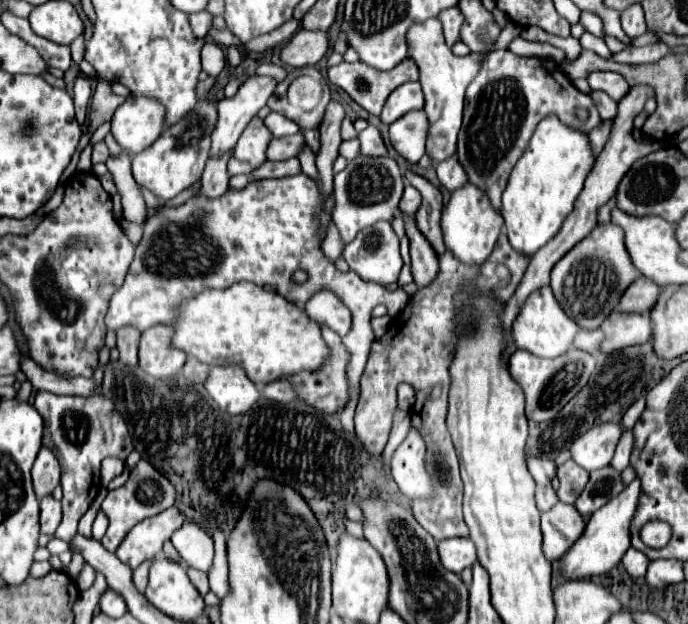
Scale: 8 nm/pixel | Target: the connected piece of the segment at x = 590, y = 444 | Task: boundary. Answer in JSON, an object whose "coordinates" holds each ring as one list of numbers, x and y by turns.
{"coordinates":[[604,423,604,425,592,427,572,443,570,447,572,459,586,471,608,465,612,461,620,433,622,433,620,423]]}

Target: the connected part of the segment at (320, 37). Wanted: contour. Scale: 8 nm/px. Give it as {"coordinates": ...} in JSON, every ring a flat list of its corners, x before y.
{"coordinates":[[300,29,284,47,282,61,290,67,316,65,328,51,328,31]]}

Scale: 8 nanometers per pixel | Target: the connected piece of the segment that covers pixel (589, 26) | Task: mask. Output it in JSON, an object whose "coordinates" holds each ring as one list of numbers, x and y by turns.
{"coordinates":[[584,11,584,13,582,13,582,17,580,17,580,23,586,27,586,31,594,33,596,37,602,37,602,35,604,35,602,21,600,21,600,17,596,17,594,13,588,13,588,11]]}

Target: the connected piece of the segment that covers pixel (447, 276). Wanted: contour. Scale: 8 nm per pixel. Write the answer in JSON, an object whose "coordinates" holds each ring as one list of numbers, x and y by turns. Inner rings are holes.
{"coordinates":[[506,233,498,237,498,243,490,257,484,261,484,265,472,269,458,261,450,251,440,255,440,273,434,279,432,285,418,289,406,309,396,315,390,321,390,327,384,337,376,339,372,343,372,351,362,375,362,389,360,389,360,401,356,407,354,423,356,433,364,441,366,449,374,455,384,451,384,445,388,441,392,415,396,409,396,387,402,381,408,381,414,385,416,391,416,403,414,403,414,425,420,429,424,441,426,441,426,469,432,477,434,485,434,497,432,499,416,499,412,503,416,521,436,539,448,539,448,537,468,537,468,527,462,517,462,479,458,471,458,457,452,445,452,439,448,437,444,419,446,419,446,405,448,405,448,387,450,387,450,375,448,365,454,357,454,347,458,341,456,325,458,325,458,313,452,305,452,295,456,289,472,281,476,289,488,291,492,289,500,301,508,301,512,293,516,291,526,267,530,263,530,257,522,257,512,249]]}

